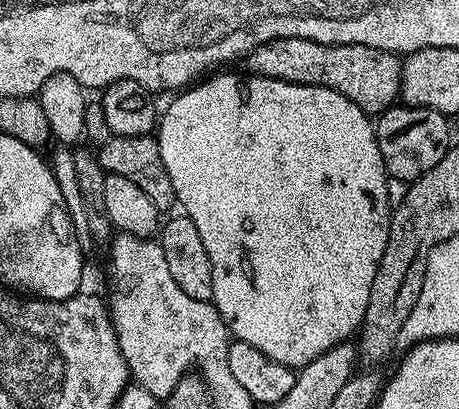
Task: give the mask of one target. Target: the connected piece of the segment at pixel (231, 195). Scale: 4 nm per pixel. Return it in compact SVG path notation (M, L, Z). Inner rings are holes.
M225 72L214 73L182 89L174 97L178 98L163 110L155 127L159 156L163 156L163 168L167 168L167 176L171 176L171 188L175 188L177 197L176 205L185 206L184 217L189 218L191 224L195 224L195 229L203 239L203 248L207 248L207 260L211 260L213 285L211 301L221 313L230 335L238 342L251 344L251 348L259 348L263 356L271 356L271 360L279 364L300 368L311 364L311 360L323 356L323 352L327 352L332 346L352 339L360 331L361 321L367 312L371 280L375 280L377 265L379 260L383 260L383 248L387 248L391 217L387 175L383 156L379 152L377 131L370 115L364 114L359 107L351 104L351 100L347 100L347 96L331 88L246 76L244 73L221 73Z

